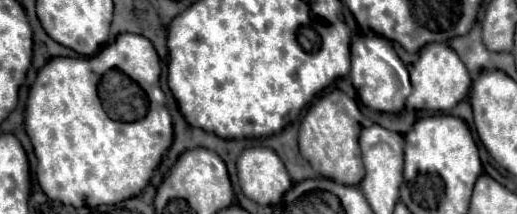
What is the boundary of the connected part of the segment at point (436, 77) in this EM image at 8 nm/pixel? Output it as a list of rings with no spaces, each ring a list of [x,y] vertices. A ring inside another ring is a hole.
[[[427,44],[421,50],[419,60],[409,66],[409,76],[413,92],[407,98],[407,106],[415,110],[451,110],[457,102],[461,102],[469,94],[471,86],[471,76],[465,64],[449,44]]]

